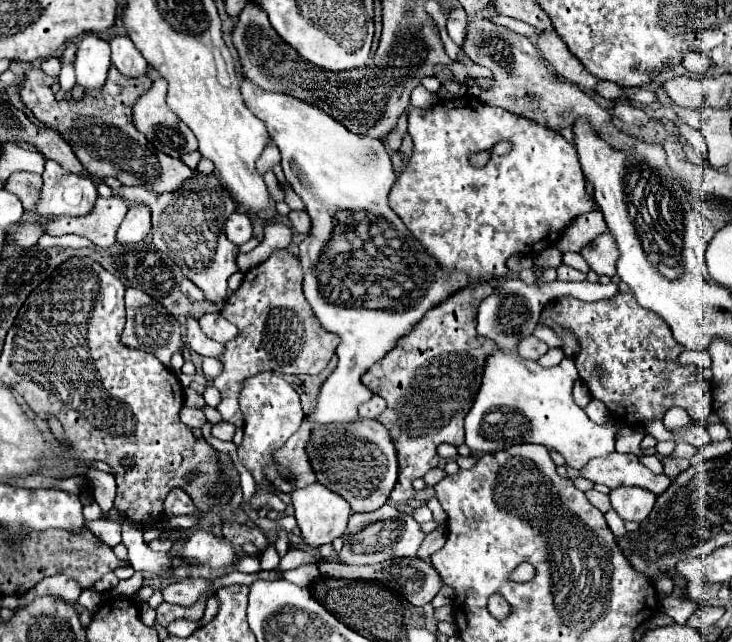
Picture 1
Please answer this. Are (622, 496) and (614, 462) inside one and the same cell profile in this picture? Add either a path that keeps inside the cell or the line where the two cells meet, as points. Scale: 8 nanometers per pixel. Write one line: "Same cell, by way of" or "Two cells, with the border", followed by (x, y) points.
Two cells, with the border (612, 490), (622, 486), (644, 487), (645, 489), (648, 489), (650, 492), (655, 493), (655, 495), (657, 496)

